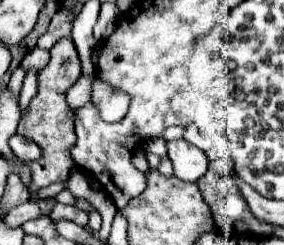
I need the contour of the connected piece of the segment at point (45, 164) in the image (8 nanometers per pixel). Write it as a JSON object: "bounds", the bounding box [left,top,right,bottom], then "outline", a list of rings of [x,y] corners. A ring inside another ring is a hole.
{"bounds":[17,38,82,202],"outline":[[[65,38],[51,48],[51,60],[38,74],[37,94],[29,102],[29,108],[21,116],[17,134],[33,140],[41,148],[39,162],[29,162],[31,168],[30,198],[38,202],[36,193],[39,188],[49,186],[53,182],[67,180],[69,172],[73,170],[73,162],[69,156],[69,148],[75,144],[75,130],[73,130],[73,110],[66,101],[67,90],[81,77],[82,68],[75,50],[75,44]]]}

